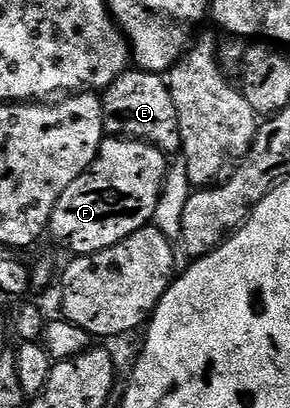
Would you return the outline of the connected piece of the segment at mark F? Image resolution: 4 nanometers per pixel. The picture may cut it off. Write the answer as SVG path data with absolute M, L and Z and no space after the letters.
M121 137L103 138L94 164L83 175L76 177L76 181L72 181L68 189L64 189L60 201L56 201L56 209L52 209L50 218L49 234L54 234L68 250L74 251L70 253L75 256L94 255L124 241L124 237L136 233L153 220L167 166L167 156L151 143Z

